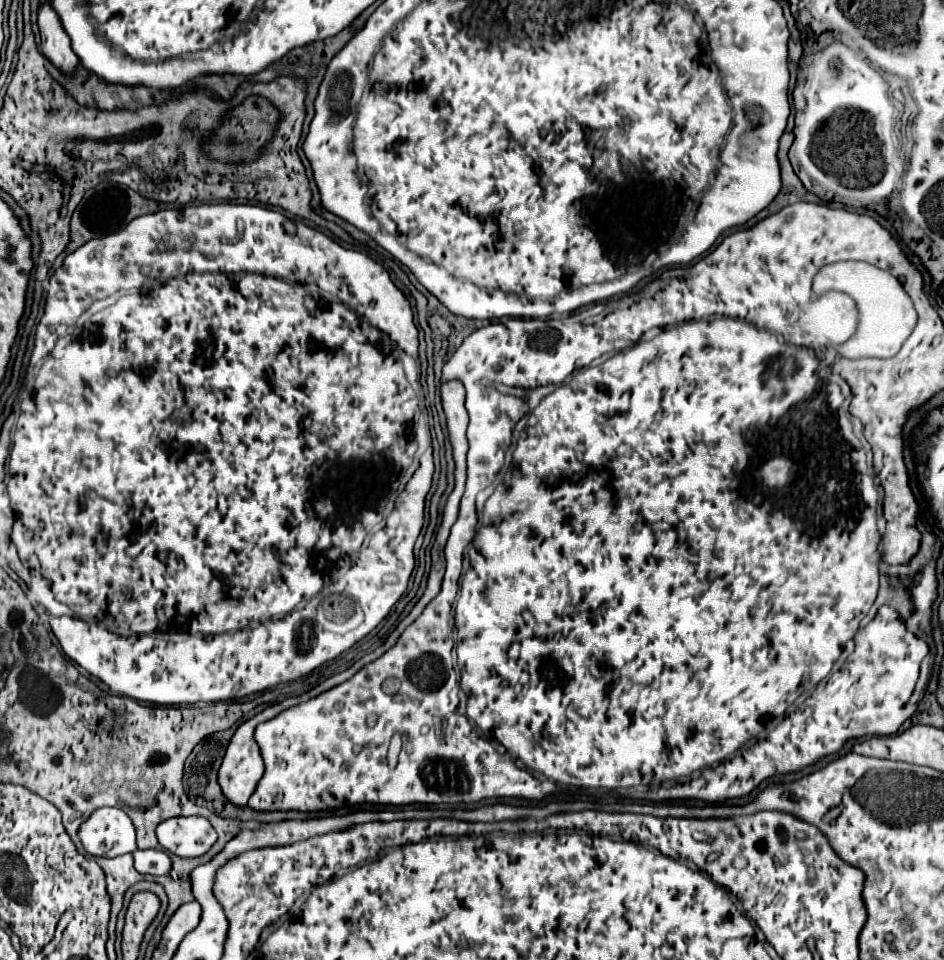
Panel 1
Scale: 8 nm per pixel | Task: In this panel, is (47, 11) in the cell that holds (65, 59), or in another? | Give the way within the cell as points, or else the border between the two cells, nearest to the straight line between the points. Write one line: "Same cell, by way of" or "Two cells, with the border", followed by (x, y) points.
Same cell, by way of (67, 58)

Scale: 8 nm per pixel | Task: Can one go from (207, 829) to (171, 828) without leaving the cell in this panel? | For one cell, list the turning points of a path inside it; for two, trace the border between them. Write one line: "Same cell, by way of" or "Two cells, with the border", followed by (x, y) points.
Same cell, by way of (171, 838)

